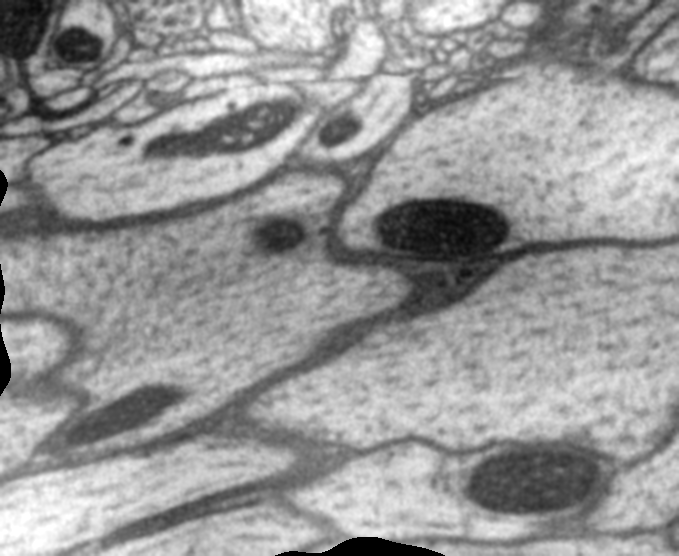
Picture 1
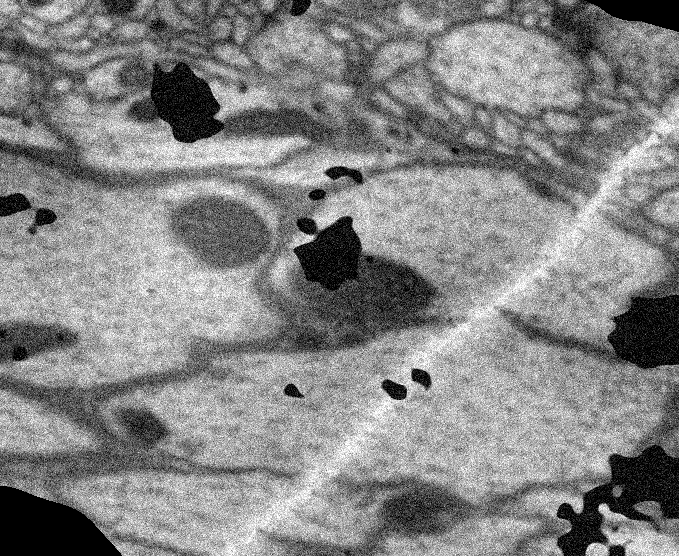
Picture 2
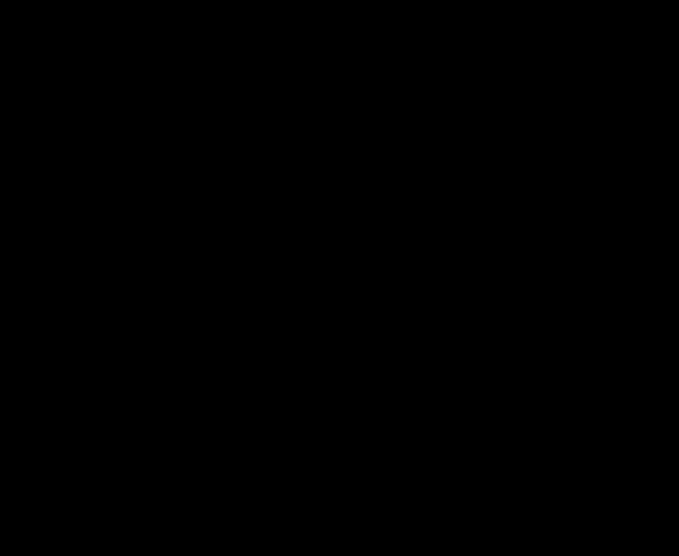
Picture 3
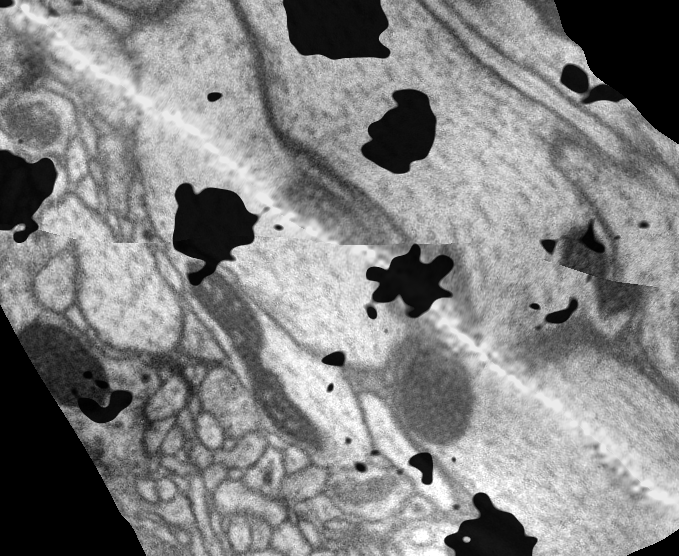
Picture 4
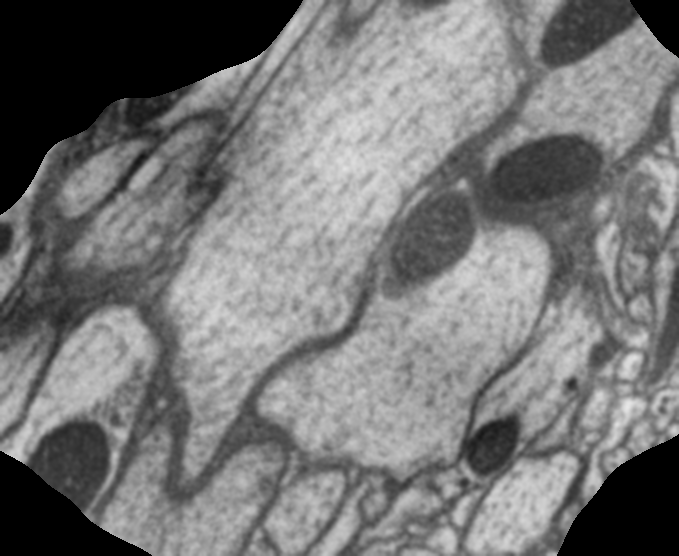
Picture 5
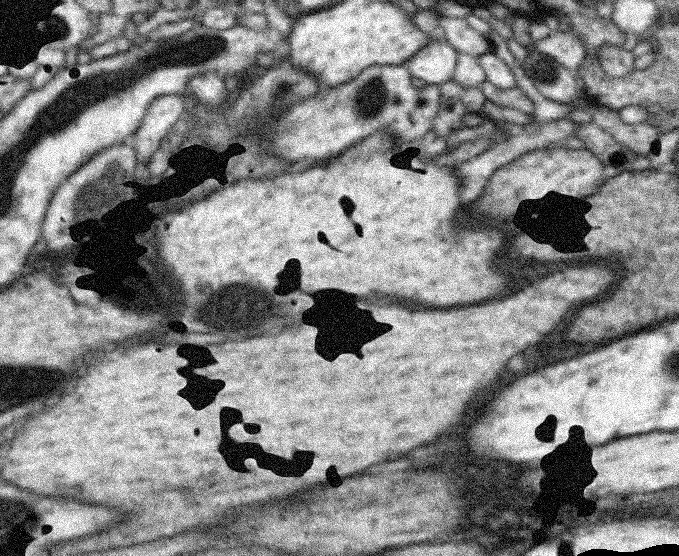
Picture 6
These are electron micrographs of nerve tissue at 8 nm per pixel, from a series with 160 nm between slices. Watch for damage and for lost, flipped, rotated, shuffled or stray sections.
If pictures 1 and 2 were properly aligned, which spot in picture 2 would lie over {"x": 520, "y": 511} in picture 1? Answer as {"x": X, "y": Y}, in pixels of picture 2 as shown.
{"x": 407, "y": 534}

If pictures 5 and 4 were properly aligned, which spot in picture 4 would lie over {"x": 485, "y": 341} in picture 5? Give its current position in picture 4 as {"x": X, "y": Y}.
{"x": 317, "y": 310}

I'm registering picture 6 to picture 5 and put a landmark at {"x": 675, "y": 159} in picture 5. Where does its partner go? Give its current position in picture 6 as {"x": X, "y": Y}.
{"x": 45, "y": 201}

